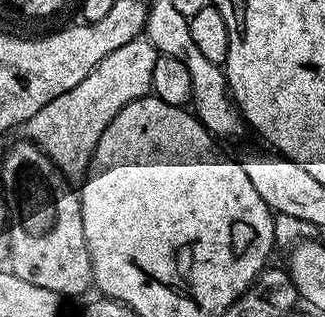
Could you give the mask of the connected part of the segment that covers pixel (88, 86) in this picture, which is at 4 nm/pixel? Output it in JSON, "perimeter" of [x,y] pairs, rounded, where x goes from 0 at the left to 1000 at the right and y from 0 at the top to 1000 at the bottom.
{"perimeter":[[[437,114],[354,151],[342,177],[305,189],[305,202],[231,278],[169,303],[157,328],[120,341],[108,366],[77,388],[86,445],[108,451],[138,489],[175,521],[200,571],[215,580],[258,577],[292,511],[298,457],[317,416],[366,366],[391,328],[449,306],[468,287],[465,227],[489,174],[458,123]]]}

